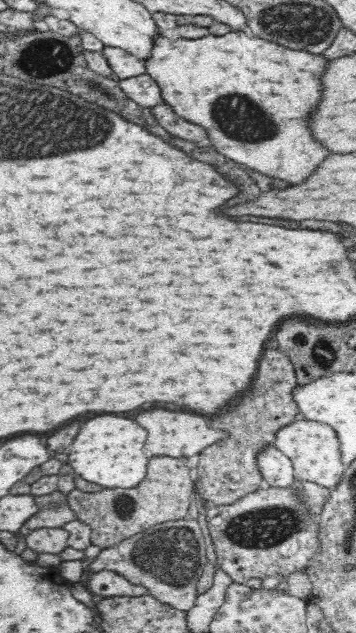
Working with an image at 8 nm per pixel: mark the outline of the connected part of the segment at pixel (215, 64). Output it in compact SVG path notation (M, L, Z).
M230 30L224 35L215 36L207 33L200 39L184 39L184 38L170 38L167 34L158 36L155 39L154 47L151 56L145 61L147 74L152 76L152 79L156 80L156 83L161 87L161 96L164 102L171 105L171 108L184 119L195 123L198 126L204 127L208 136L210 136L210 142L220 154L226 155L228 159L236 161L236 163L244 163L248 165L250 169L254 171L260 171L268 177L276 177L276 179L284 179L284 181L290 181L290 183L302 183L306 181L318 167L320 163L330 155L330 151L326 147L322 147L316 137L312 135L312 129L310 129L310 113L314 113L314 109L320 105L322 101L322 75L328 67L328 59L320 57L320 54L312 51L300 51L299 49L290 49L272 43L270 40L262 39L251 35L248 31L235 32Z

